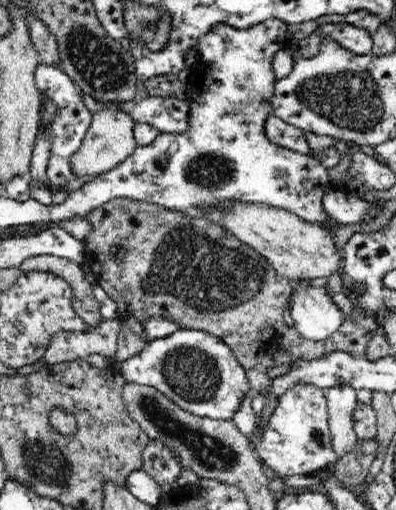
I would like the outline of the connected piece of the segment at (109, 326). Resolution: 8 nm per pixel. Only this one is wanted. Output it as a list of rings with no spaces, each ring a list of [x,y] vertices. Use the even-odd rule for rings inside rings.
[[[112,319],[105,320],[88,333],[58,331],[52,335],[43,359],[51,366],[93,354],[116,359],[120,324],[117,319]]]

